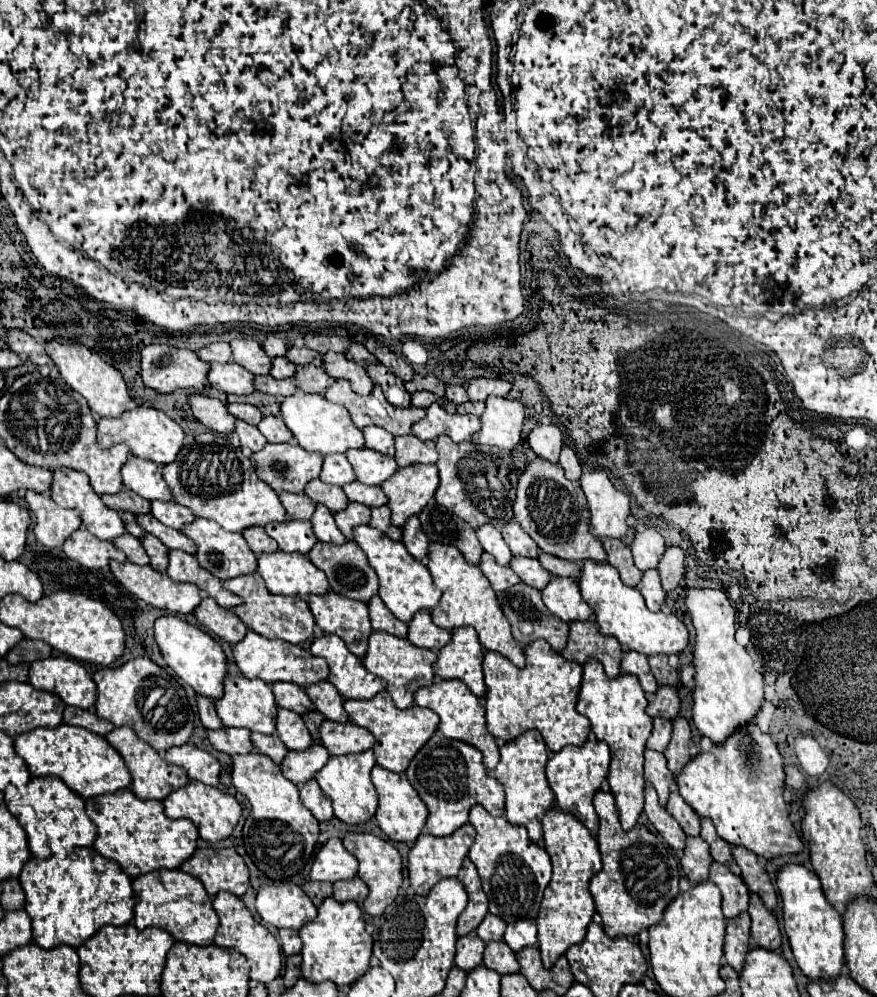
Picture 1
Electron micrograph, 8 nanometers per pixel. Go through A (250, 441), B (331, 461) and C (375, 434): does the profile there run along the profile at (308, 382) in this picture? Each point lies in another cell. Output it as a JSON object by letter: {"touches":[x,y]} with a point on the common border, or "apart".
{"A":"apart","B":"apart","C":"apart"}

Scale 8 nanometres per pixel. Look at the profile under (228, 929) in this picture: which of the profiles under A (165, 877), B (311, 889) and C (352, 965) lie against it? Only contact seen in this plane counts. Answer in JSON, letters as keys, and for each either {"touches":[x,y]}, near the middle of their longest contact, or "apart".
{"A":{"touches":[217,918]},"B":"apart","C":"apart"}

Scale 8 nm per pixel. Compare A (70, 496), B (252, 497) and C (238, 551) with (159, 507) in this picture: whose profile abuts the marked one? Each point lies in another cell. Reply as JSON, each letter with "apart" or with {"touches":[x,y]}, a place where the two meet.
{"A":"apart","B":{"touches":[185,506]},"C":{"touches":[186,522]}}

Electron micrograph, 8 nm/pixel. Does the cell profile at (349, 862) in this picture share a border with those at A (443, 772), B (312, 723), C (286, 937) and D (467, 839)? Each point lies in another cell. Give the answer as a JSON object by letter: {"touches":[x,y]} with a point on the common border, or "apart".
{"A":"apart","B":"apart","C":"apart","D":"apart"}

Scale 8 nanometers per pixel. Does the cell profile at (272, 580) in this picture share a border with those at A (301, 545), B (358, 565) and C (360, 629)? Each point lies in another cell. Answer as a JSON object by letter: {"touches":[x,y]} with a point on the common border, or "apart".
{"A":{"touches":[293,551]},"B":{"touches":[320,569]},"C":{"touches":[317,594]}}

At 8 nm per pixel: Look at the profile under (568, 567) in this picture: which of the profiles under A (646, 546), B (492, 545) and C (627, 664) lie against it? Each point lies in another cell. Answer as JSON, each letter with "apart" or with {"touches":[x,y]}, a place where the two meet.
{"A":"apart","B":"apart","C":"apart"}

